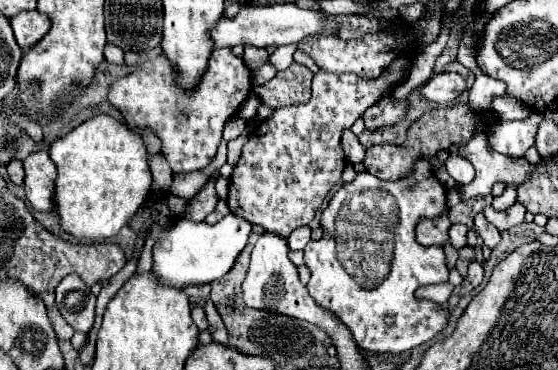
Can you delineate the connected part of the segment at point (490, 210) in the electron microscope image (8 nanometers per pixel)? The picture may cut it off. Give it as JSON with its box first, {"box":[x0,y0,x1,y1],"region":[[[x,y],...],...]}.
{"box":[483,202,525,230],"region":[[[515,202],[511,208],[507,208],[507,210],[495,210],[493,206],[487,206],[485,210],[483,210],[483,214],[485,214],[485,218],[497,228],[497,230],[509,230],[509,228],[513,228],[513,226],[517,226],[517,224],[521,224],[523,220],[525,220],[525,206],[521,204],[521,202]]]}

